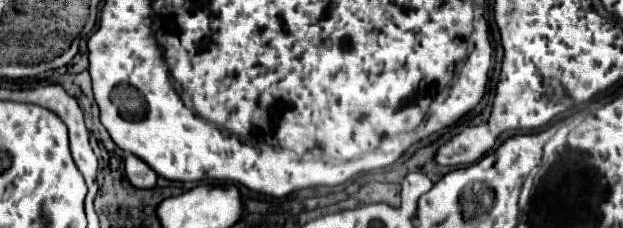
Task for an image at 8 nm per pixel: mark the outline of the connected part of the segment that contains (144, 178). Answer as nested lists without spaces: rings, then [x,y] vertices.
[[[133,154],[125,156],[125,172],[127,172],[129,182],[137,188],[153,188],[157,182],[155,170],[151,170],[141,158]]]

